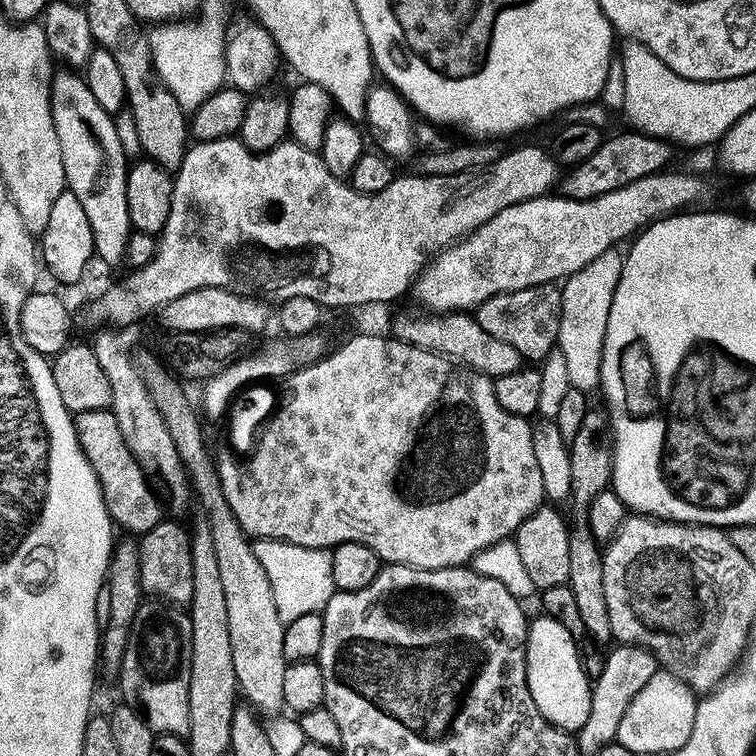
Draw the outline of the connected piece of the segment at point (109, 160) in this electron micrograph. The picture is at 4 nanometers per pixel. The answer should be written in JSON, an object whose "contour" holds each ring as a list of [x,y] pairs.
{"contour":[[[70,70],[57,71],[50,85],[54,131],[62,146],[62,170],[67,191],[82,202],[94,238],[94,252],[108,264],[124,264],[128,254],[128,237],[134,229],[126,206],[126,182],[130,167],[129,153],[118,138],[113,113],[102,110],[90,94],[90,86],[81,75]]]}

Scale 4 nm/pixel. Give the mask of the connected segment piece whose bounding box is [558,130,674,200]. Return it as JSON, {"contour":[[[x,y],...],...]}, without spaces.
{"contour":[[[637,130],[620,132],[617,136],[601,139],[598,150],[586,158],[586,162],[569,167],[563,173],[558,188],[569,200],[589,200],[602,194],[610,194],[614,190],[622,190],[622,186],[630,186],[630,182],[638,182],[638,178],[649,176],[655,172],[665,171],[672,160],[673,145],[667,140],[648,136]]]}

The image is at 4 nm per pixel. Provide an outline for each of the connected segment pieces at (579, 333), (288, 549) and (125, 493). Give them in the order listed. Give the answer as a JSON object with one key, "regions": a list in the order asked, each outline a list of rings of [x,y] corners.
{"regions":[[[[590,262],[563,281],[562,322],[558,350],[566,358],[570,382],[579,392],[592,394],[600,388],[602,350],[606,342],[606,324],[610,316],[596,316],[596,264]]],[[[257,539],[254,547],[262,569],[270,578],[274,605],[283,624],[290,624],[296,618],[311,612],[319,613],[328,605],[333,592],[337,591],[334,586],[332,553],[329,549],[294,546],[285,540],[262,539]]],[[[103,408],[75,413],[74,423],[80,449],[84,451],[90,466],[96,472],[104,495],[104,505],[108,515],[112,517],[113,525],[120,527],[121,524],[130,534],[143,534],[154,530],[154,526],[158,526],[162,519],[160,500],[152,493],[152,488],[148,485],[149,477],[126,446],[122,430],[118,430],[118,418],[114,418],[111,410]]]]}

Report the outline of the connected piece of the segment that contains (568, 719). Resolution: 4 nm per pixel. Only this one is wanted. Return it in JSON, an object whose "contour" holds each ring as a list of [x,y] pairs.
{"contour":[[[541,615],[528,625],[528,641],[526,642],[526,682],[530,686],[530,698],[534,698],[534,706],[555,728],[573,734],[580,731],[590,715],[592,686],[586,664],[580,661],[581,649],[576,639],[554,618]]]}

